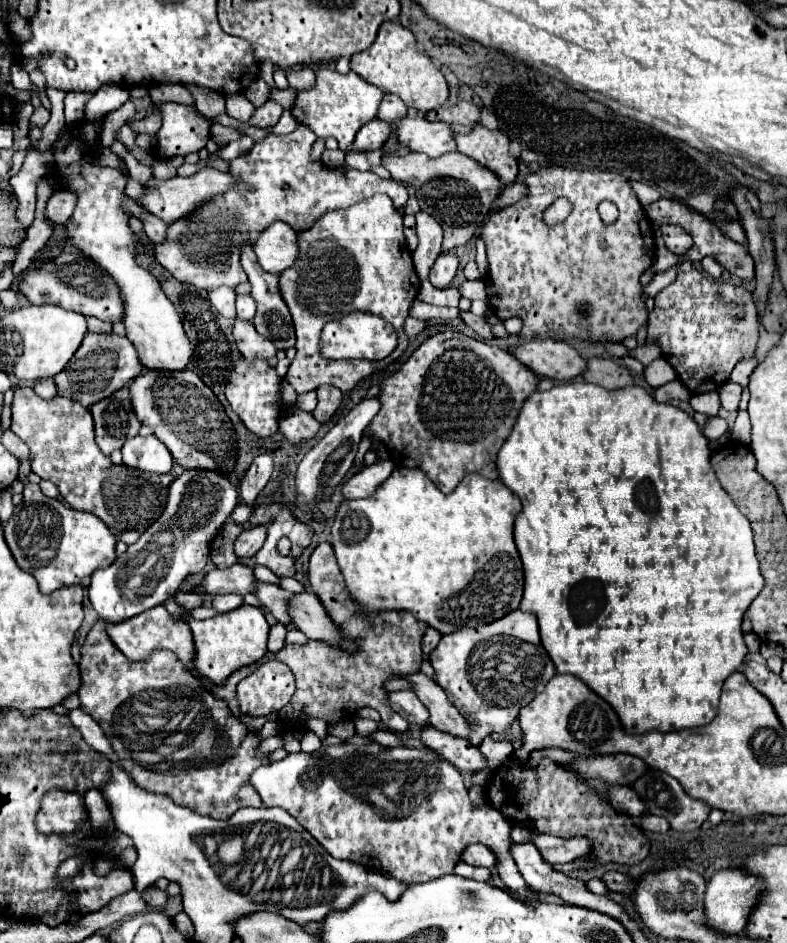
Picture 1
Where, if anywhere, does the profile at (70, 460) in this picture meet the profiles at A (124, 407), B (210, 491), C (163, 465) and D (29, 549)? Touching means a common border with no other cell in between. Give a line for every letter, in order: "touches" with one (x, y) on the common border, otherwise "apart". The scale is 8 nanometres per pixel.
A: touches (94, 435)
B: touches (164, 506)
C: touches (144, 471)
D: touches (89, 513)

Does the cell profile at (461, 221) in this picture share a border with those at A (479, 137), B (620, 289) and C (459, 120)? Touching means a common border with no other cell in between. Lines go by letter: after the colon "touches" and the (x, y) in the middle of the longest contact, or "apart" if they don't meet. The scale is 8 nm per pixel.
A: touches (482, 165)
B: touches (484, 223)
C: apart

